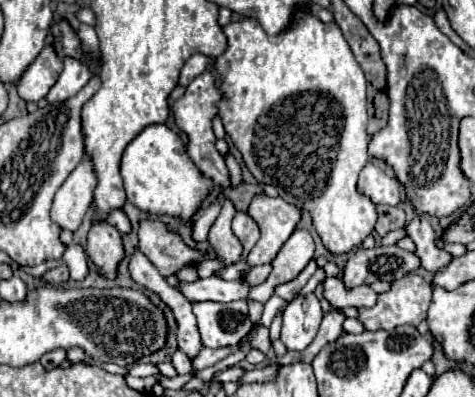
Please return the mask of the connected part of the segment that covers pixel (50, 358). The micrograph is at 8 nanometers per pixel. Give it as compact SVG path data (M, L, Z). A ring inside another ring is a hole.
M53 349L53 351L47 351L43 357L41 357L41 363L45 369L51 369L51 367L59 367L61 359L65 357L65 349Z

